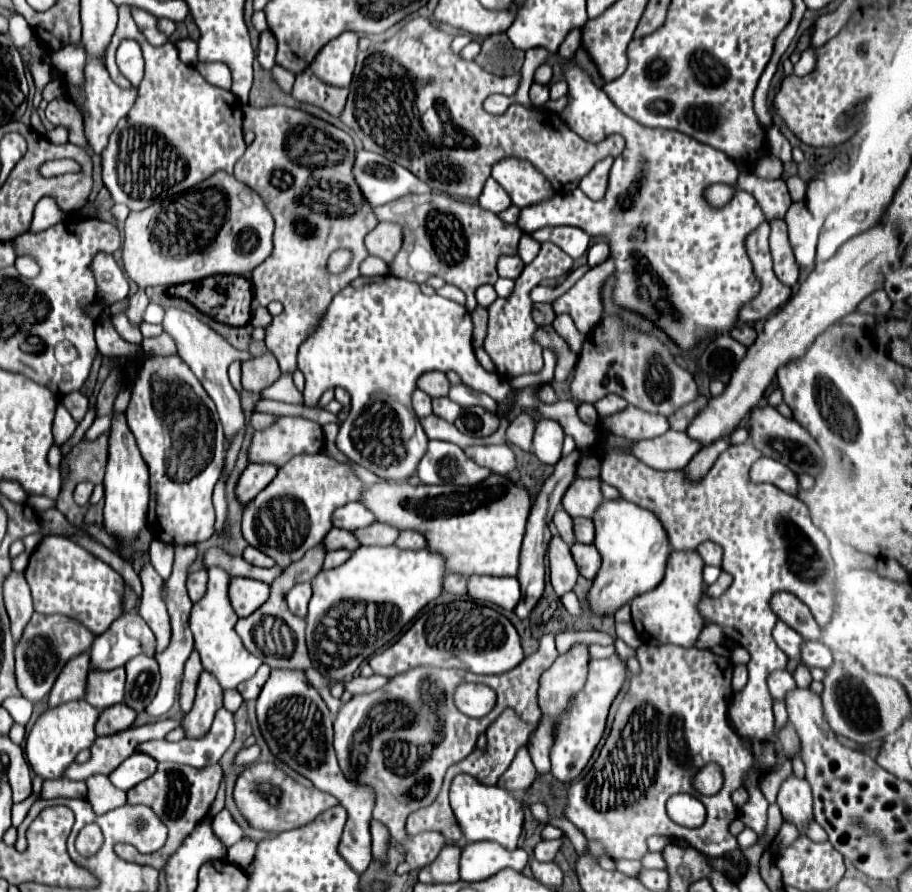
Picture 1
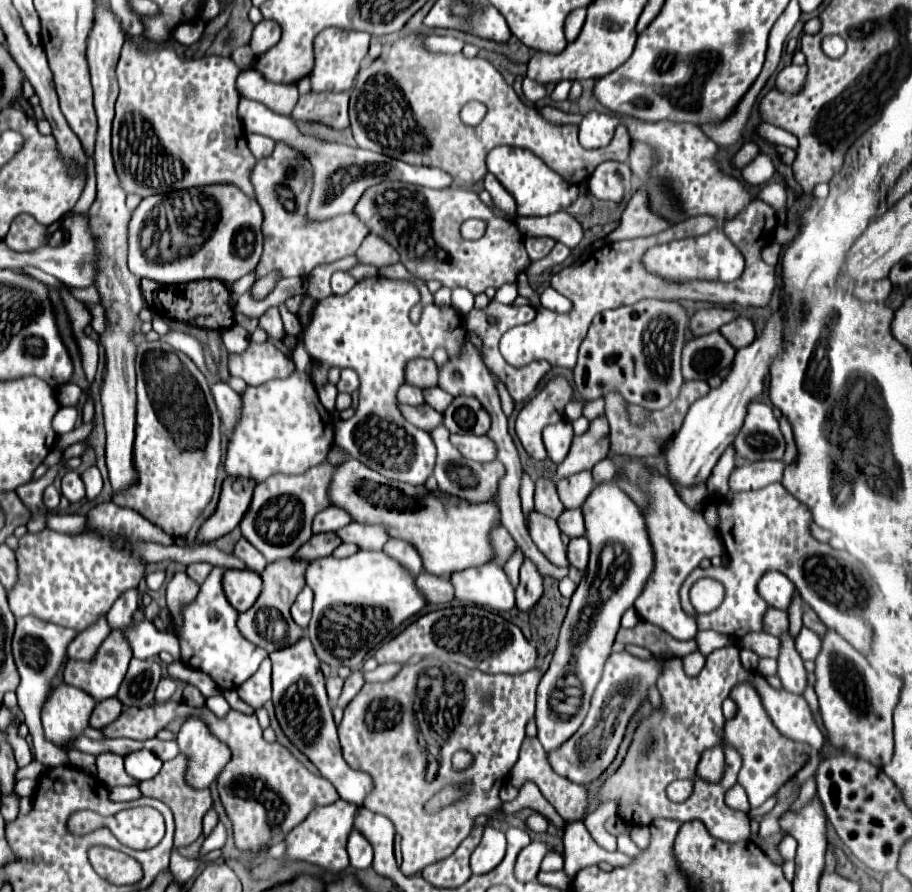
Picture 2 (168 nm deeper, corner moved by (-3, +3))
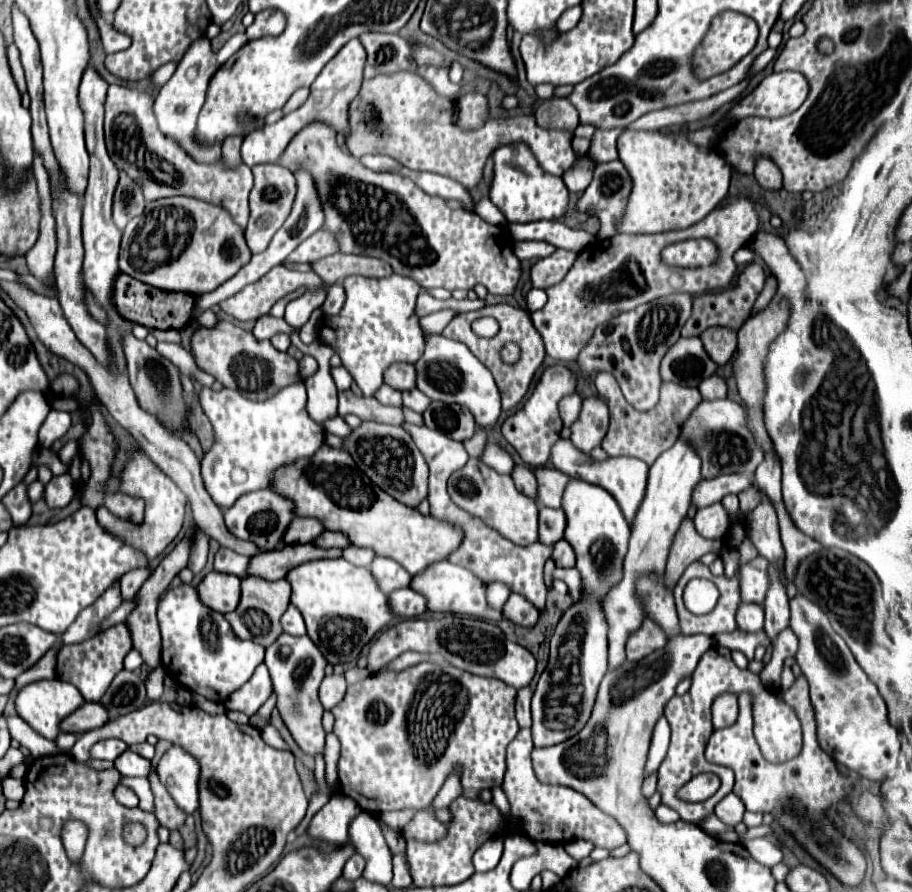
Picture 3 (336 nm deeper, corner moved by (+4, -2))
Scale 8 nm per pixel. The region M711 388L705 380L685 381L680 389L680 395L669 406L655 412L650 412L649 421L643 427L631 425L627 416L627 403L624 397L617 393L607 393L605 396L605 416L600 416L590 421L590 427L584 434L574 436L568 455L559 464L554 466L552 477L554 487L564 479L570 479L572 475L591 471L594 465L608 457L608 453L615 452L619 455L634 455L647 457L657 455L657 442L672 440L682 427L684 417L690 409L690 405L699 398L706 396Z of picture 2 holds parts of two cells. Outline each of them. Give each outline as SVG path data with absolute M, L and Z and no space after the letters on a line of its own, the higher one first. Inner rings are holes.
M705 380L685 381L680 389L680 395L669 406L655 412L650 412L649 421L643 427L631 425L627 416L627 403L624 397L617 393L607 393L605 396L605 418L609 422L609 440L611 452L619 455L634 455L647 457L657 455L657 442L672 440L682 427L684 417L690 409L690 405L699 398L706 396L711 388Z
M600 416L590 421L590 427L584 434L573 437L568 455L554 466L550 477L554 487L574 474L591 471L594 465L608 457L610 451L609 422L605 416Z

